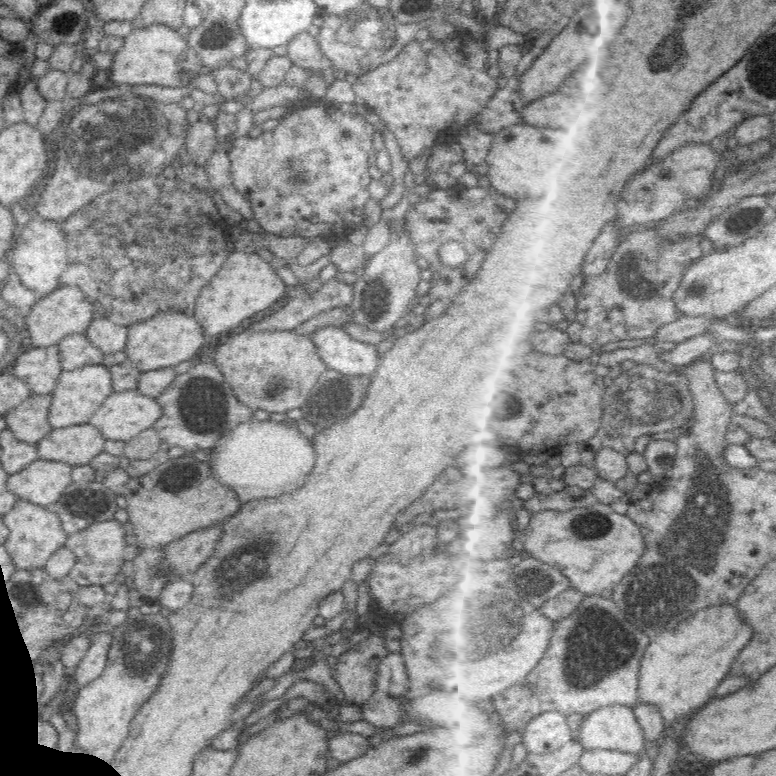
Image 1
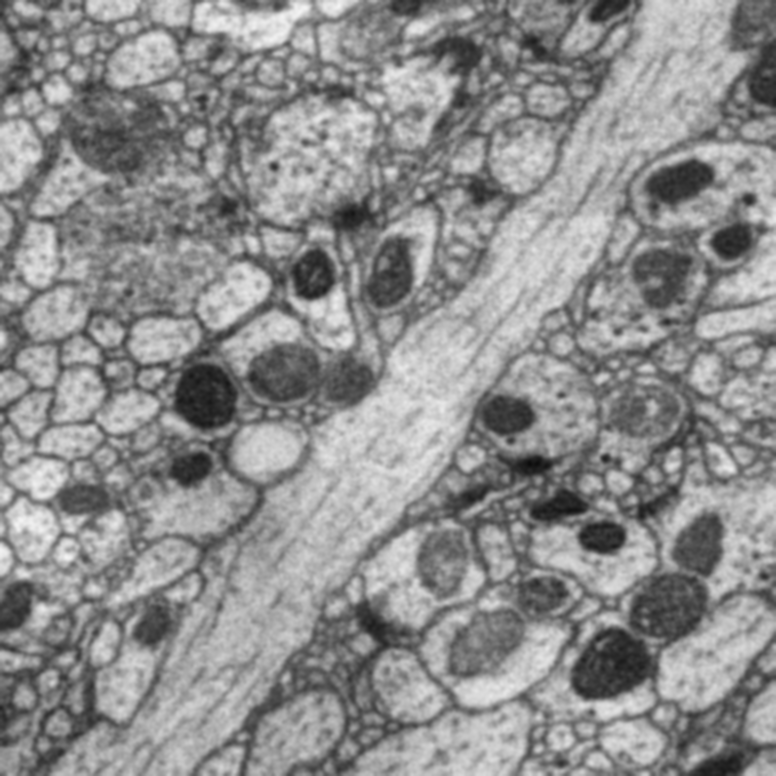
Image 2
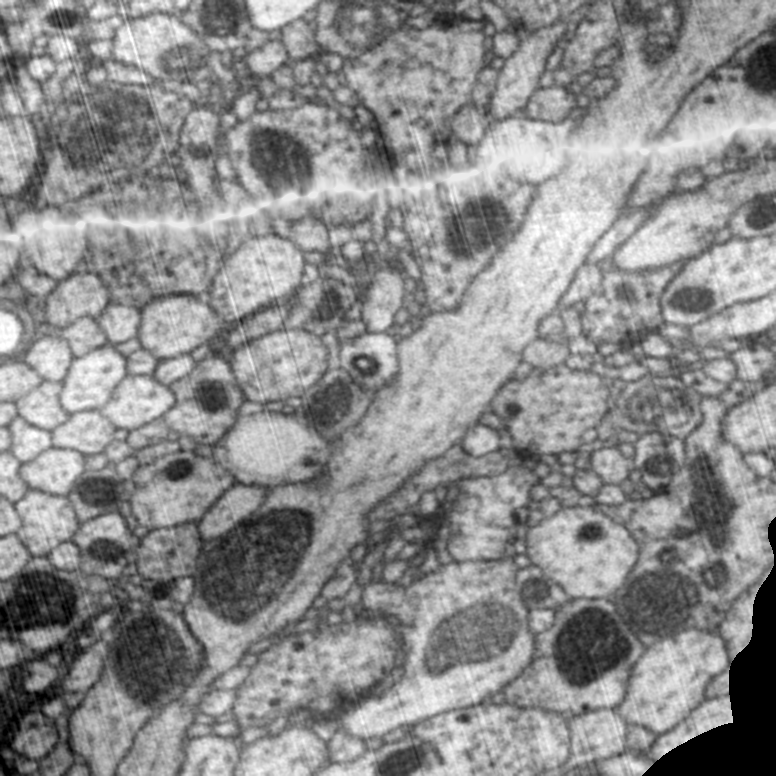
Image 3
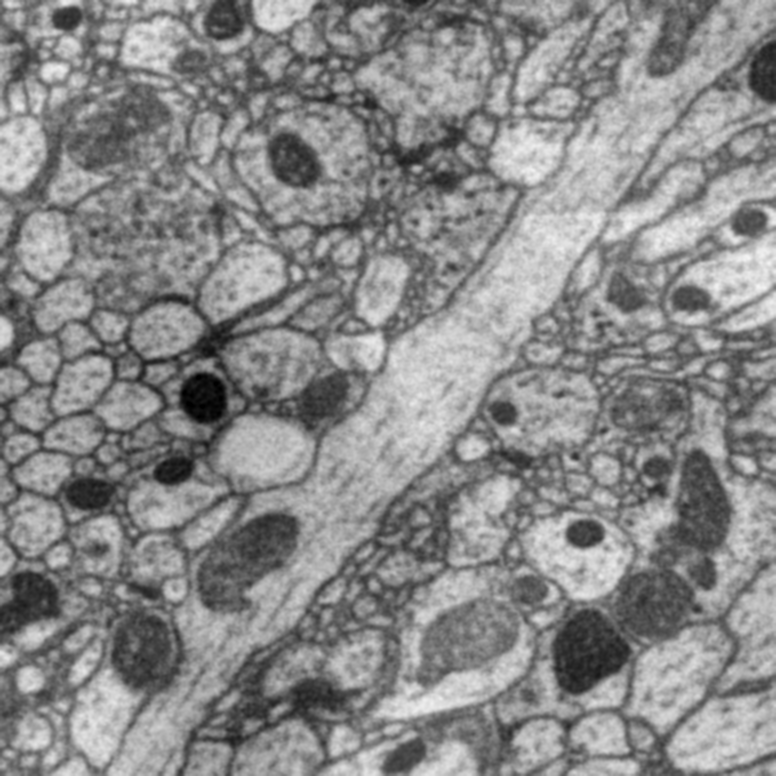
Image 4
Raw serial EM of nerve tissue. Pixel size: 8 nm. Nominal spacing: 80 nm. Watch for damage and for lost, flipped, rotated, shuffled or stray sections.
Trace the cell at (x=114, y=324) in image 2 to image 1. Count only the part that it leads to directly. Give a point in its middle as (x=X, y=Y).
(x=109, y=337)

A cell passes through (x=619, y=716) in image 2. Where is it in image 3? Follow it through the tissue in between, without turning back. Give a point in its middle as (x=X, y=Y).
(x=583, y=665)

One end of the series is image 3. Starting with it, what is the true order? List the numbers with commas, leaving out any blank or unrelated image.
3, 4, 1, 2

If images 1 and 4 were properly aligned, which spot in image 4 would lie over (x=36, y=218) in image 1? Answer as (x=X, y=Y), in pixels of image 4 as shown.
(x=37, y=210)

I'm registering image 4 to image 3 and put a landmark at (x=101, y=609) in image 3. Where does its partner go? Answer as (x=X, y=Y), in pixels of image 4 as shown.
(x=91, y=610)

